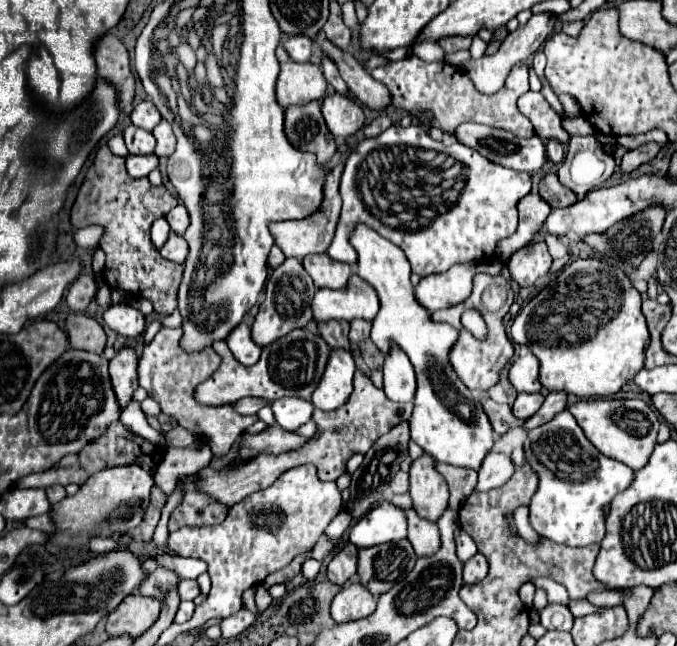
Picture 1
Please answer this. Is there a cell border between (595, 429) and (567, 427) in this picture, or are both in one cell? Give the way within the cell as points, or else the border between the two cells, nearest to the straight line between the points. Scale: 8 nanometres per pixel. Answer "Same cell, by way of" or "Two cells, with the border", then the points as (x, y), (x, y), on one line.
Two cells, with the border (568, 409), (577, 419), (579, 426), (581, 426), (587, 438), (591, 441), (591, 444), (601, 454), (619, 461)

